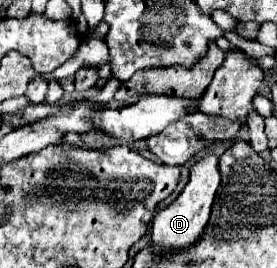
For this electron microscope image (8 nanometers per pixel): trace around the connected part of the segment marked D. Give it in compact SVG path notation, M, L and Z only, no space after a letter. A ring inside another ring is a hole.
M208 152L190 168L190 178L188 178L184 190L180 192L180 196L172 204L168 204L164 210L156 212L156 216L152 220L152 244L156 248L162 248L164 252L170 252L176 248L186 248L186 246L194 244L200 238L200 234L210 218L210 208L216 198L218 186L220 186L218 156L214 152Z

